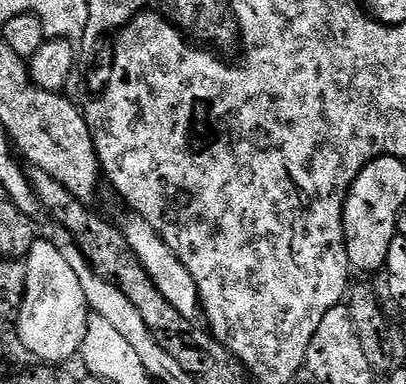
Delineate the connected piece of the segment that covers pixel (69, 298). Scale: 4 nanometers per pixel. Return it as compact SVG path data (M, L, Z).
M45 239L35 240L24 260L26 294L16 318L23 347L42 363L66 363L69 357L77 358L91 312L84 299L84 287L80 287L80 279L76 279L76 271L68 267L64 255Z

